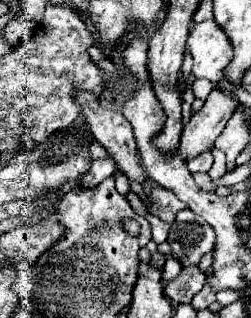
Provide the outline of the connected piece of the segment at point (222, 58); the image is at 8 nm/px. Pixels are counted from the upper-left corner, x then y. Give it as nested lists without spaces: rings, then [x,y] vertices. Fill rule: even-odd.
[[[214,19],[192,23],[186,45],[194,59],[192,73],[196,77],[210,79],[212,83],[220,79],[220,71],[230,63],[234,55],[234,47],[228,35]]]

